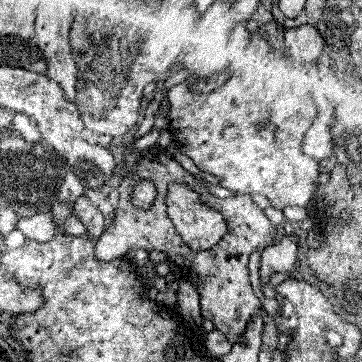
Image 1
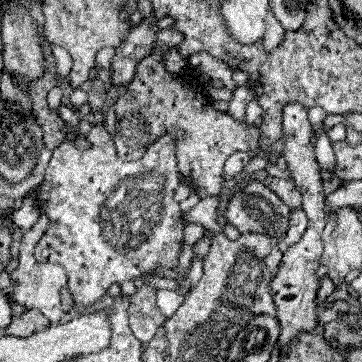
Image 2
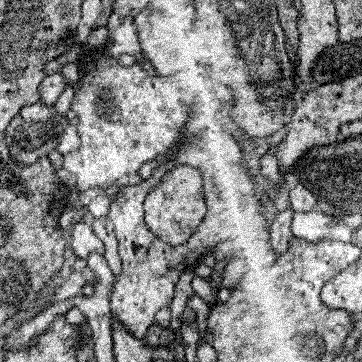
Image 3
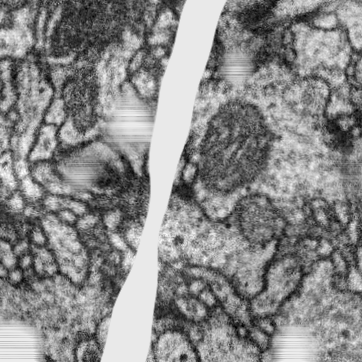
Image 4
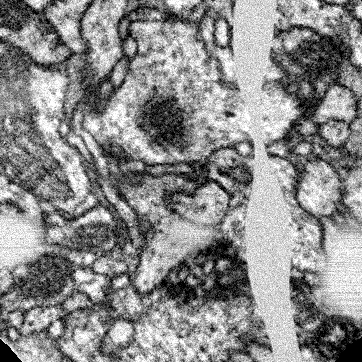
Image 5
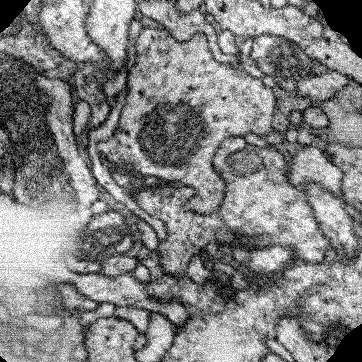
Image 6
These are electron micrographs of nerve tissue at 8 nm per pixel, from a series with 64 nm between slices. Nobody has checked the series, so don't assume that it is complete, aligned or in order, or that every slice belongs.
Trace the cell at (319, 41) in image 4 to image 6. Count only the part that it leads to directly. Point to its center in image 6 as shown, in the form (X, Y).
(168, 14)

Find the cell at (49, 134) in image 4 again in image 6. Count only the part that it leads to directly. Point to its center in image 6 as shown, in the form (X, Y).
(82, 266)

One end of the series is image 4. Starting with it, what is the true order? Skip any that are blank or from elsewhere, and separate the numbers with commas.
4, 2, 6, 5, 1, 3

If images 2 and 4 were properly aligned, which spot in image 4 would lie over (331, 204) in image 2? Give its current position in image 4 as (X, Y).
(7, 183)

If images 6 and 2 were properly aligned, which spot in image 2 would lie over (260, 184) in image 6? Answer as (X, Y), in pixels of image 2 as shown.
(148, 103)

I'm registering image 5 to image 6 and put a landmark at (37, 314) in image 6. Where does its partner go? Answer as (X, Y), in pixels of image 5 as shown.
(21, 295)

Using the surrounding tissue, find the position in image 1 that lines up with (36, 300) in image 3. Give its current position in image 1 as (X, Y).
(331, 310)

